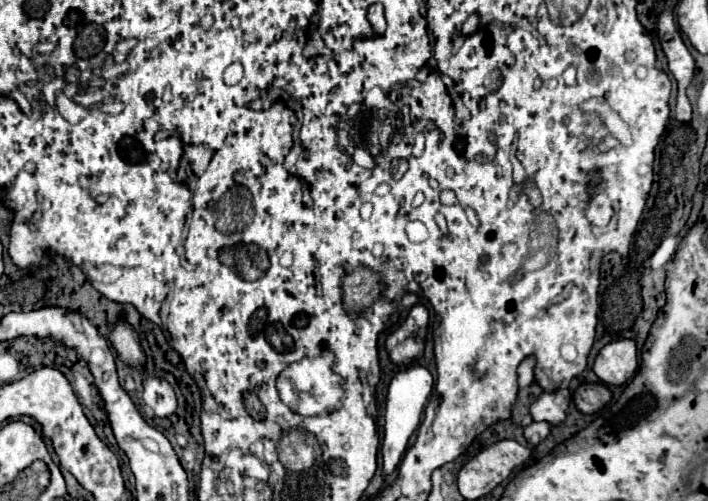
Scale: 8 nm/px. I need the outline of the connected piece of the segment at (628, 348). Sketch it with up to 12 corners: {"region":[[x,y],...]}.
{"region":[[631,338],[613,340],[595,358],[605,384],[625,384],[637,370]]}

